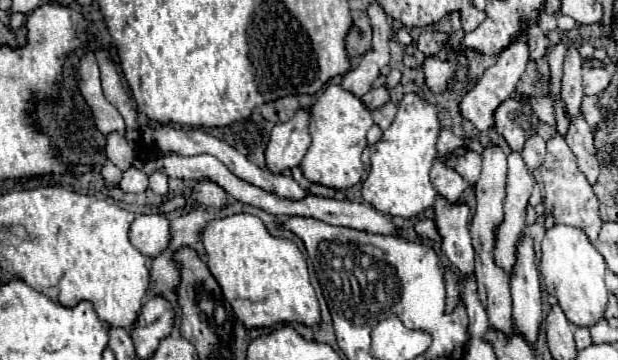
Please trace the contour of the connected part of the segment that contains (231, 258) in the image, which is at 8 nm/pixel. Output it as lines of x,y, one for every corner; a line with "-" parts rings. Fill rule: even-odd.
236,213
224,219
212,219
210,223
206,223
202,231
202,241
208,255
210,271
220,283
226,301
232,305
236,317
244,323
246,329
272,327
274,323
280,321
298,321
308,327
320,323
320,307
314,295
314,287
310,285
308,267
302,257
302,251
298,249
296,243
270,235
260,217
248,213

